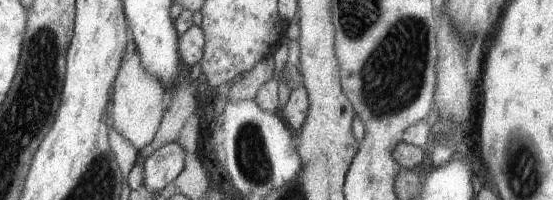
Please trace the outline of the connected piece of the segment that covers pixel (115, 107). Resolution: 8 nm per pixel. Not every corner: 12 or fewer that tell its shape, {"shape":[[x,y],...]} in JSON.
{"shape":[[138,53],[112,84],[109,124],[139,152],[164,117],[167,88]]}

